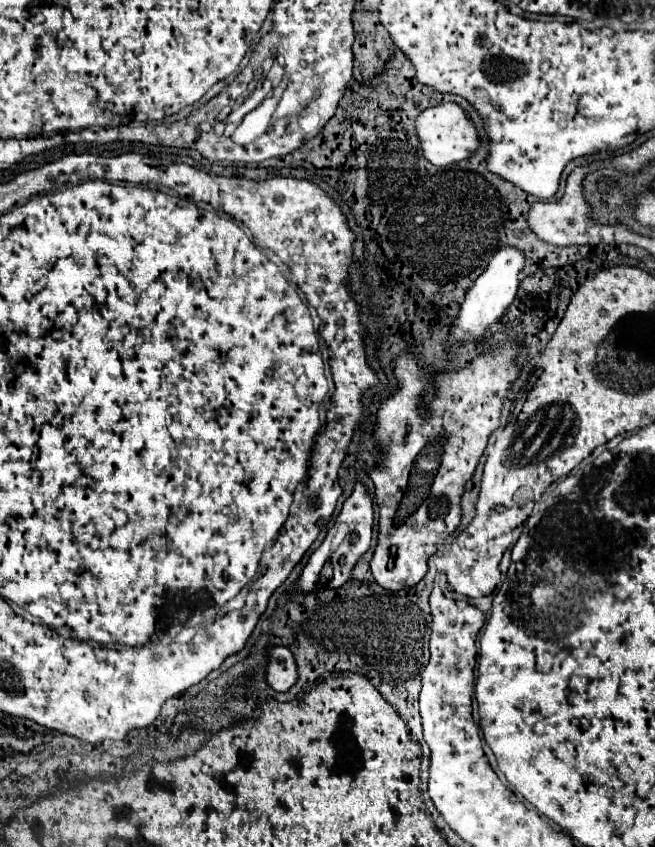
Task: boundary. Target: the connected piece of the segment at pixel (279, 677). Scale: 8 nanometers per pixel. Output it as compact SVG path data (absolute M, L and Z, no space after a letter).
M270 647L268 649L268 665L266 665L266 681L268 685L278 691L284 693L288 691L294 683L296 683L296 663L294 657L290 653L290 649L286 647Z

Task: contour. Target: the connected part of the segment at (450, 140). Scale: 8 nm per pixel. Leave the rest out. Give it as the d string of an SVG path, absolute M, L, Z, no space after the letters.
M444 103L438 107L424 109L416 117L416 135L418 135L422 155L426 157L426 161L430 161L432 165L438 165L438 167L446 167L446 165L458 163L462 159L468 159L478 147L478 133L474 129L474 125L456 103Z

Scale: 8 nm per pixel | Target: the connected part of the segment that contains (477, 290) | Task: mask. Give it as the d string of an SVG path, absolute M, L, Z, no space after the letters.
M504 245L492 255L492 259L490 259L488 267L484 269L484 273L476 279L474 287L466 293L466 301L460 307L460 313L458 313L458 317L454 319L454 325L452 325L450 343L462 343L466 339L480 341L482 333L494 321L498 321L504 315L504 311L508 309L508 305L514 301L518 285L520 285L522 267L524 267L524 253L516 247L506 247Z

